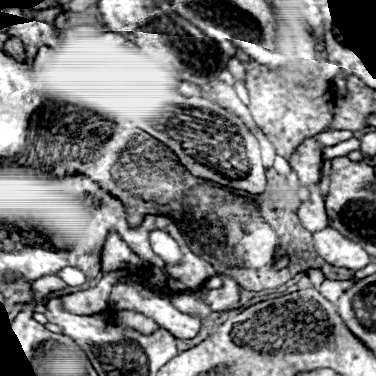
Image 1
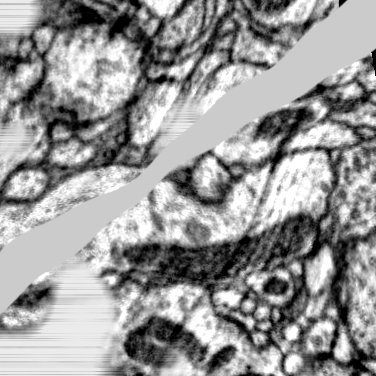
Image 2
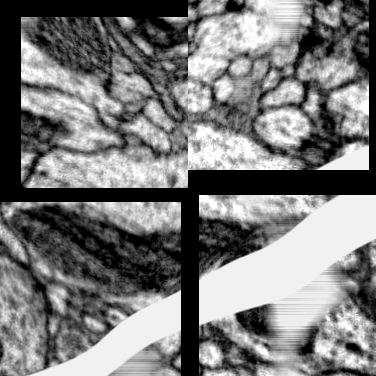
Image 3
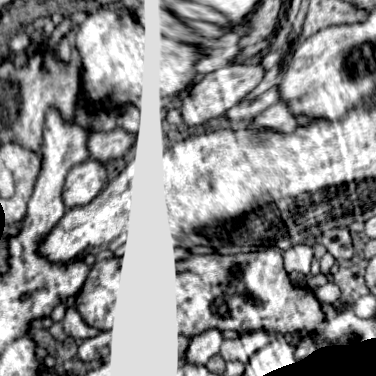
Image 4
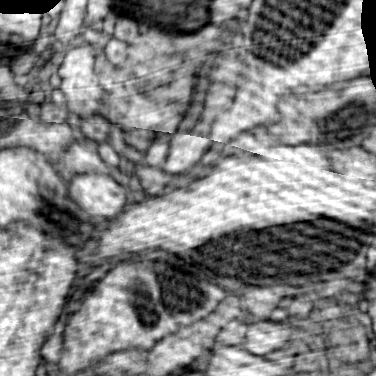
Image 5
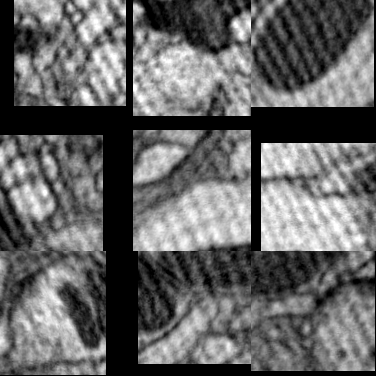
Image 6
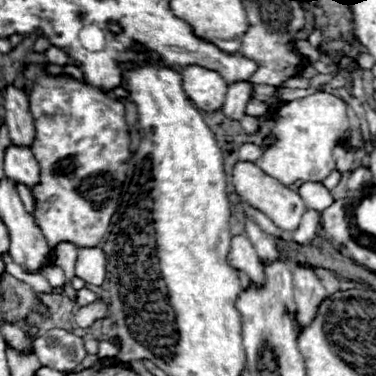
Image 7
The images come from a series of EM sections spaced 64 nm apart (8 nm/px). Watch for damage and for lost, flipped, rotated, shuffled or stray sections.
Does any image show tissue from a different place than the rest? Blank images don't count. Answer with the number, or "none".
1

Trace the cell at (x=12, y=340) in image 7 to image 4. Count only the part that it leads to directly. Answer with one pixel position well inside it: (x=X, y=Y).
(x=252, y=292)

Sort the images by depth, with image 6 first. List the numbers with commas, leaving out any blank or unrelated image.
6, 5, 3, 7, 4, 2

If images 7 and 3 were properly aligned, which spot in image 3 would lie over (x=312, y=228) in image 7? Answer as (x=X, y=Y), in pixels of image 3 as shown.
(x=174, y=76)

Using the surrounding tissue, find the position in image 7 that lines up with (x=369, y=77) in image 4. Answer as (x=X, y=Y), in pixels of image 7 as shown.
(x=253, y=347)

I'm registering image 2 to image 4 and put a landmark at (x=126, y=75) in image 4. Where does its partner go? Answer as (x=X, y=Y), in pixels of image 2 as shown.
(x=92, y=89)

